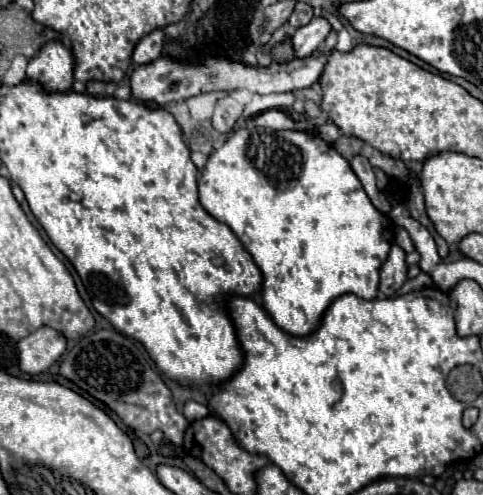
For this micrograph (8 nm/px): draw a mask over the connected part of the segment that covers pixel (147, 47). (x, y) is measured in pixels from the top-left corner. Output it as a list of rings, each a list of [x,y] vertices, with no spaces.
[[[155,28],[153,32],[149,32],[147,36],[143,36],[133,50],[133,60],[135,64],[147,64],[155,58],[161,56],[161,48],[163,48],[163,28]]]

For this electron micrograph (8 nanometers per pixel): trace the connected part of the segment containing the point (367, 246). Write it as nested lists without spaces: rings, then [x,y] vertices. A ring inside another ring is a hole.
[[[241,128],[237,130],[233,136],[229,136],[225,140],[225,144],[217,150],[211,152],[205,168],[201,170],[201,178],[199,178],[199,202],[201,206],[219,222],[227,224],[235,236],[241,240],[241,244],[245,246],[245,250],[253,256],[255,264],[259,266],[259,270],[263,272],[263,286],[261,286],[261,298],[263,298],[263,308],[269,312],[269,316],[273,318],[273,322],[283,328],[285,332],[293,334],[293,336],[307,336],[309,332],[313,332],[313,328],[317,328],[323,312],[327,310],[327,306],[339,298],[341,294],[355,294],[359,298],[365,300],[373,300],[377,296],[377,288],[379,288],[379,268],[385,260],[385,256],[389,254],[391,242],[393,242],[393,224],[391,220],[381,214],[371,200],[367,198],[359,178],[355,176],[355,172],[351,170],[349,162],[327,142],[323,142],[319,136],[311,136],[309,132],[293,132],[293,130],[267,130],[267,128]]]

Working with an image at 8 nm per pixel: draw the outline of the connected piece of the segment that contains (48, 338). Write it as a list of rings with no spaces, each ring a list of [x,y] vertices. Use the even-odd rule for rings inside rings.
[[[39,328],[19,340],[17,348],[21,370],[27,374],[39,374],[61,358],[67,348],[67,340],[53,328]]]

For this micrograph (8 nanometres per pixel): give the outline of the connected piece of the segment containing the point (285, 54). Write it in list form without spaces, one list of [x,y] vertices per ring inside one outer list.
[[[283,40],[283,42],[275,45],[272,49],[273,58],[276,63],[285,63],[289,60],[293,60],[293,46],[291,46],[291,40]]]

